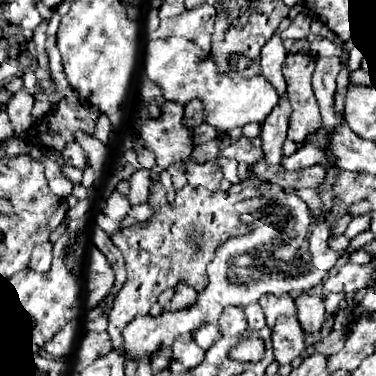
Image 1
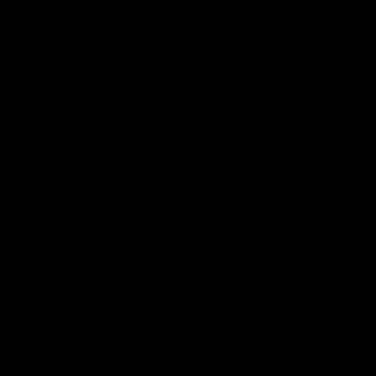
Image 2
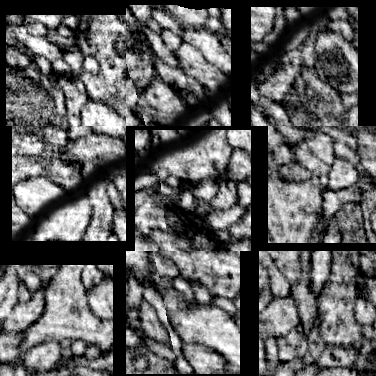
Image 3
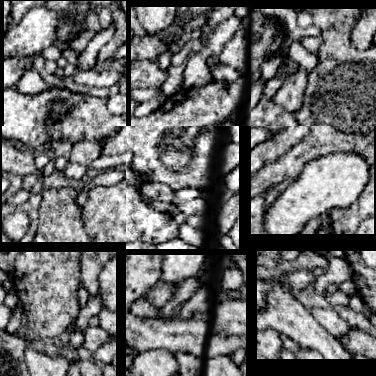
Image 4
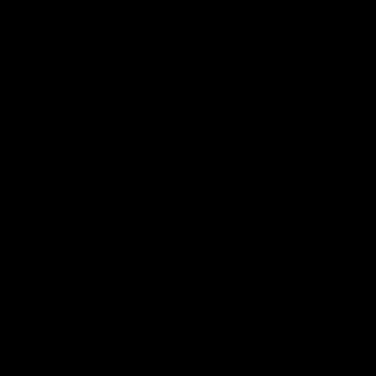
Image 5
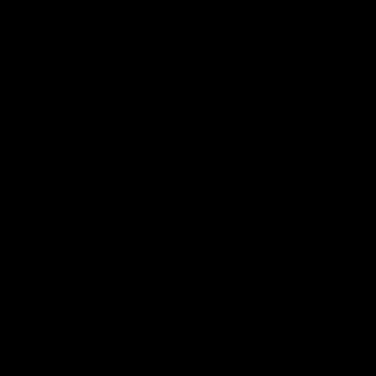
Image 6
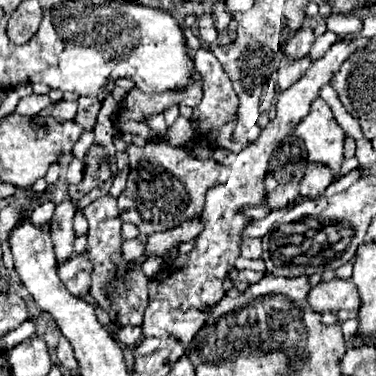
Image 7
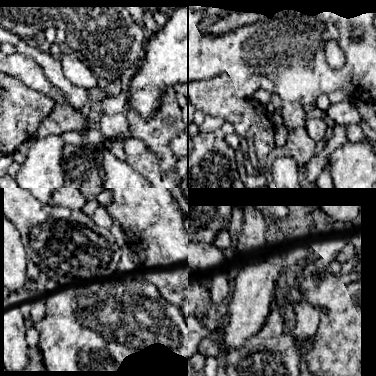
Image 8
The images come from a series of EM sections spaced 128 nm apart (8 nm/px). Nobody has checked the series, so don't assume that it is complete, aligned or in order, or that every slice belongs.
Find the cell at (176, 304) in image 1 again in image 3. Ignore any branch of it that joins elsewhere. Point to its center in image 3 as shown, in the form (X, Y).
(163, 266)

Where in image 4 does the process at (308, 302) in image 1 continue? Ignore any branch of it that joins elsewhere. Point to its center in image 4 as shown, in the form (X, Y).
(332, 322)

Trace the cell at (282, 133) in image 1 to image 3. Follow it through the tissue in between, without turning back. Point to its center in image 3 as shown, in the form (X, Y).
(67, 317)

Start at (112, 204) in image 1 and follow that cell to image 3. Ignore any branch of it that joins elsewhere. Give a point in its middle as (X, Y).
(227, 194)

